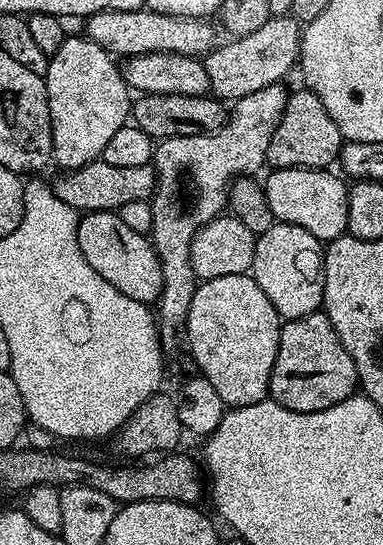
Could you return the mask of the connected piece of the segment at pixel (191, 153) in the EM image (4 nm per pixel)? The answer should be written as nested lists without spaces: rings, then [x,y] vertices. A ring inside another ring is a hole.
[[[274,83],[265,89],[257,89],[257,93],[249,93],[249,97],[234,100],[227,124],[211,135],[178,135],[162,140],[154,148],[155,193],[149,200],[153,213],[149,238],[159,255],[163,274],[163,288],[157,304],[157,326],[159,345],[164,352],[171,353],[181,347],[187,330],[189,301],[197,286],[189,261],[193,237],[206,223],[224,214],[232,180],[254,176],[255,170],[266,164],[273,129],[281,125],[289,98],[289,91],[285,88],[283,83]]]

